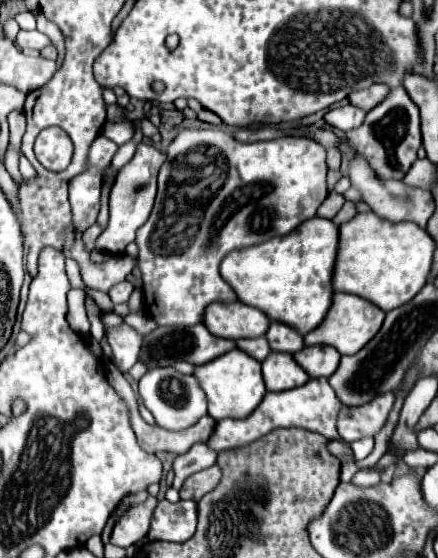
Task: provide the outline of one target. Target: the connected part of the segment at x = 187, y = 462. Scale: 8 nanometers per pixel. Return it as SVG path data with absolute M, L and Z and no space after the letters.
M194 444L186 454L182 456L176 456L174 460L174 482L172 482L172 488L180 490L184 480L198 472L198 470L204 470L204 468L210 468L212 464L216 464L216 452L210 450L206 444Z

